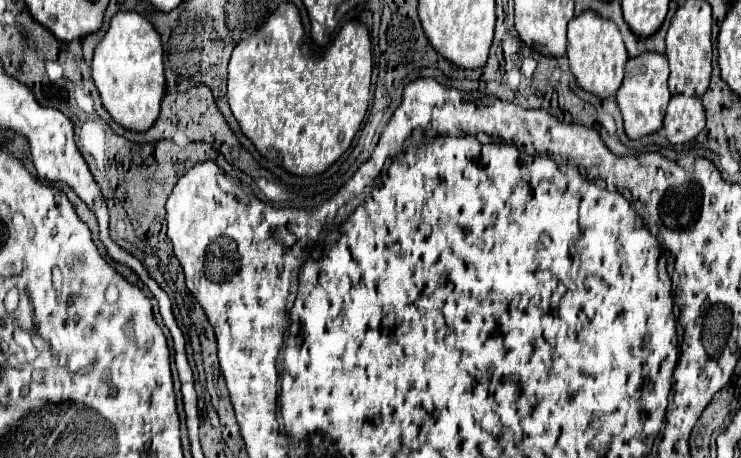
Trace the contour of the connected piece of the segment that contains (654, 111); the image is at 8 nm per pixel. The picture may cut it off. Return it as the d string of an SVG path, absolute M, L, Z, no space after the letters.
M645 52L641 56L629 58L629 62L625 66L623 84L621 84L615 98L621 108L625 134L631 140L639 140L639 138L653 134L661 128L663 118L665 118L665 110L667 110L667 104L671 98L671 92L667 88L667 76L669 76L667 58L659 52Z

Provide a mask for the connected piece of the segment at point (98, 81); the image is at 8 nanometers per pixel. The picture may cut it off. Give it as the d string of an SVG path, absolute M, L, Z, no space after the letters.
M117 12L107 34L95 48L91 70L103 106L115 122L133 132L145 132L157 122L165 94L163 46L147 18L137 12Z

